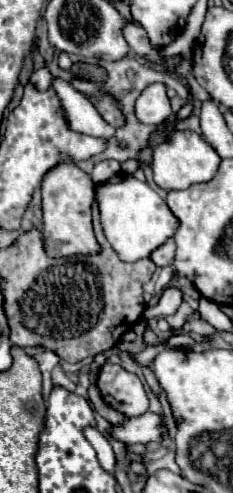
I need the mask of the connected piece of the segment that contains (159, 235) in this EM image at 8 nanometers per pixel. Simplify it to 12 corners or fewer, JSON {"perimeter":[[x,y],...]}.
{"perimeter":[[146,182],[100,184],[100,222],[124,262],[148,258],[178,218]]}

